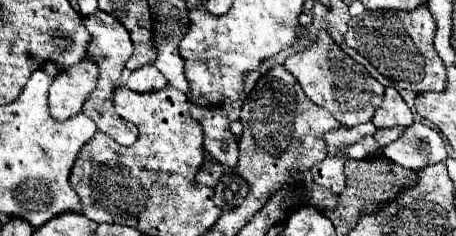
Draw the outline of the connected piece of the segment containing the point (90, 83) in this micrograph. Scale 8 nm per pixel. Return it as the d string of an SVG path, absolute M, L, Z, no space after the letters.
M84 59L74 67L68 67L66 73L56 75L50 97L48 97L48 107L50 115L56 121L66 121L82 111L82 103L86 99L86 93L94 89L98 77L98 69L92 61Z

